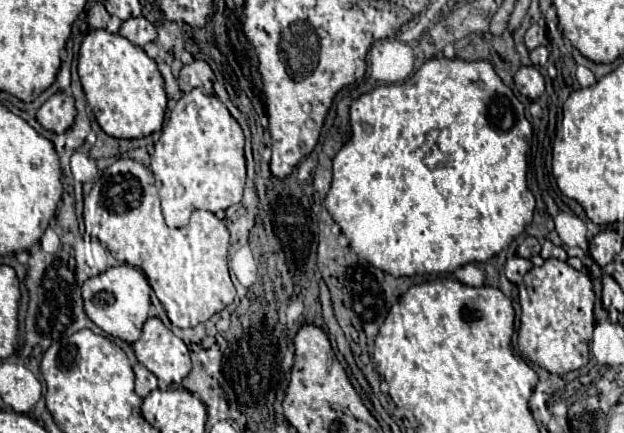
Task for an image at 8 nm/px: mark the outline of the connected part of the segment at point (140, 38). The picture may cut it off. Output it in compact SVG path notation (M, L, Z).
M143 16L125 20L125 22L121 24L119 34L121 34L123 38L127 38L131 44L141 46L141 48L143 48L147 42L153 42L153 40L157 38L155 26L153 26L151 22L147 22Z

